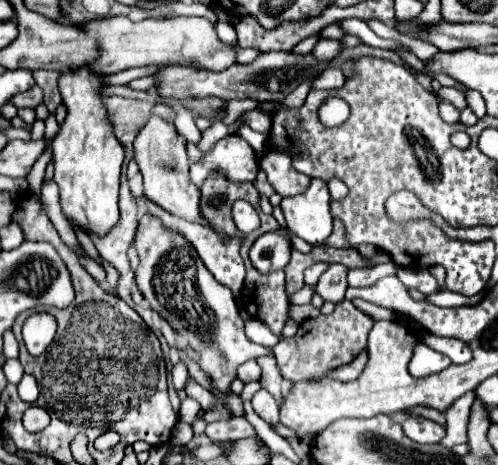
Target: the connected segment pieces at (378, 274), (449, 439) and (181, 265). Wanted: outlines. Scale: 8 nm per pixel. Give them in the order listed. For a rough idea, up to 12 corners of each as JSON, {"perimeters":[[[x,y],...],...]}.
{"perimeters":[[[394,262],[348,272],[350,286],[370,286],[396,274]],[[474,391],[464,394],[446,410],[446,438],[452,448],[466,444],[468,416]],[[144,214],[136,284],[220,390],[270,354],[180,232]]]}

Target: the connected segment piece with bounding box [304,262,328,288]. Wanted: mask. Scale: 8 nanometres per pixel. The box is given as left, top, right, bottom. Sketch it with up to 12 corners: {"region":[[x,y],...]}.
{"region":[[320,262],[304,270],[304,284],[314,288],[328,264]]}

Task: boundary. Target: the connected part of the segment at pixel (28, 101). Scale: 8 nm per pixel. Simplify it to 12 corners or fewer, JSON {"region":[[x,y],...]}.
{"region":[[40,86],[16,94],[18,108],[36,108],[44,102]]}

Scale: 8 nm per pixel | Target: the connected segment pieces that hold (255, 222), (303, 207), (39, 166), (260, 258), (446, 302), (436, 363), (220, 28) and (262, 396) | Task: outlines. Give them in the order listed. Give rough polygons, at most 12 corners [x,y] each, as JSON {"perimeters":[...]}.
{"perimeters":[[[238,200],[232,208],[234,222],[242,234],[260,226],[256,210]],[[314,178],[282,198],[290,232],[312,246],[332,234],[330,192]],[[52,148],[36,160],[28,174],[30,188],[42,188],[44,170],[52,160]],[[288,230],[266,232],[250,260],[260,272],[282,270],[290,260]],[[450,290],[426,296],[426,302],[436,306],[470,306],[482,296],[466,298]],[[420,344],[410,362],[412,376],[448,368],[448,356]],[[218,22],[216,32],[224,44],[238,46],[236,30],[228,22]],[[266,390],[256,392],[252,408],[266,422],[278,422],[278,404]]]}

